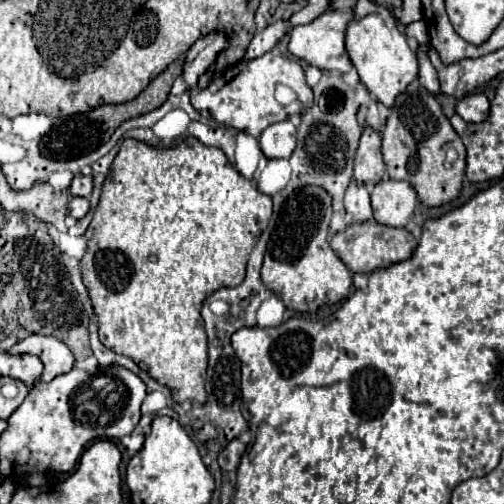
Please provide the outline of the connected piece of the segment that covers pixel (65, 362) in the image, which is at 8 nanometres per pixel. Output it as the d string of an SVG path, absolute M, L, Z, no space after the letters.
M31 335L31 337L19 341L17 345L13 345L9 349L9 353L13 353L13 355L19 355L19 353L37 355L45 365L41 381L51 381L57 375L69 373L73 369L73 363L75 363L69 347L51 335Z

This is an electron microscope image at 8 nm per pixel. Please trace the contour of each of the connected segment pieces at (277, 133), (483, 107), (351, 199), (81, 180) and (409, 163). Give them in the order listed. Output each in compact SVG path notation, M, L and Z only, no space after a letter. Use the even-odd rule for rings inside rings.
M279 121L279 123L269 125L259 137L261 151L269 159L273 159L273 157L289 159L289 155L293 153L295 145L297 145L295 133L297 133L297 129L291 121Z
M475 93L475 95L467 95L463 97L457 107L455 107L457 115L463 117L463 121L467 123L481 123L487 113L489 113L489 101L483 93Z
M351 181L351 185L347 187L347 193L345 193L345 209L347 209L347 213L353 215L353 221L357 221L357 223L373 219L371 199L369 199L369 191L367 191L365 183Z
M77 175L73 179L73 183L69 185L69 193L73 197L89 197L91 195L91 189L93 189L91 175Z
M419 83L407 87L407 91L401 93L391 107L391 115L383 127L383 159L389 177L409 181L427 207L439 207L459 195L465 173L465 147L459 135L453 131L449 119L443 115L435 95ZM449 149L455 149L459 155L451 169L445 167Z

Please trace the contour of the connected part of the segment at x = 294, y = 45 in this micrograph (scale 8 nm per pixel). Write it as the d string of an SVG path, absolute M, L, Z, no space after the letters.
M327 11L327 13L319 15L315 21L311 21L309 25L293 29L291 41L289 41L289 51L297 59L303 59L305 63L315 65L321 71L347 73L353 67L349 55L347 55L347 49L345 49L345 29L347 29L347 23L351 21L351 17L353 17L351 11L349 13L347 11Z

